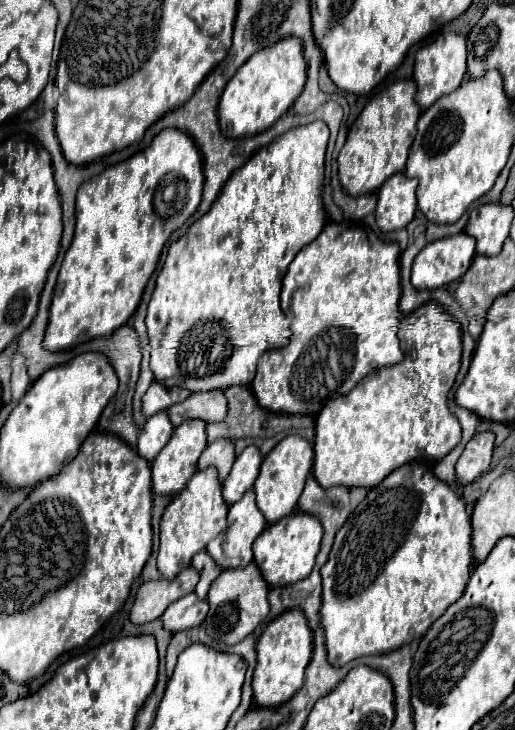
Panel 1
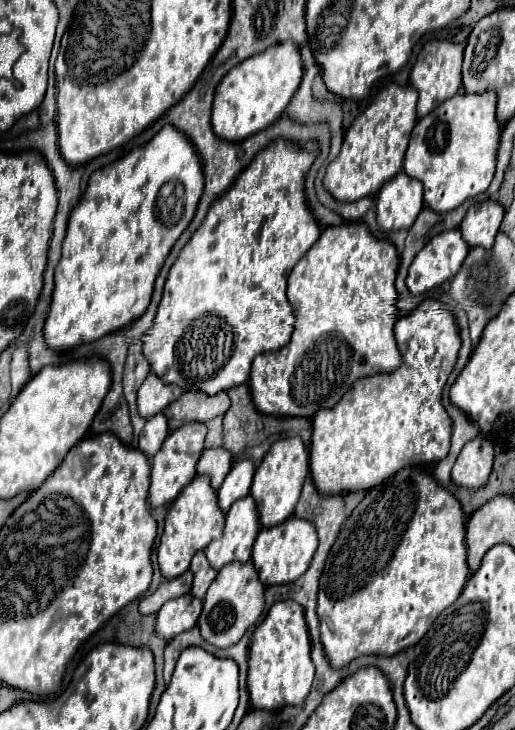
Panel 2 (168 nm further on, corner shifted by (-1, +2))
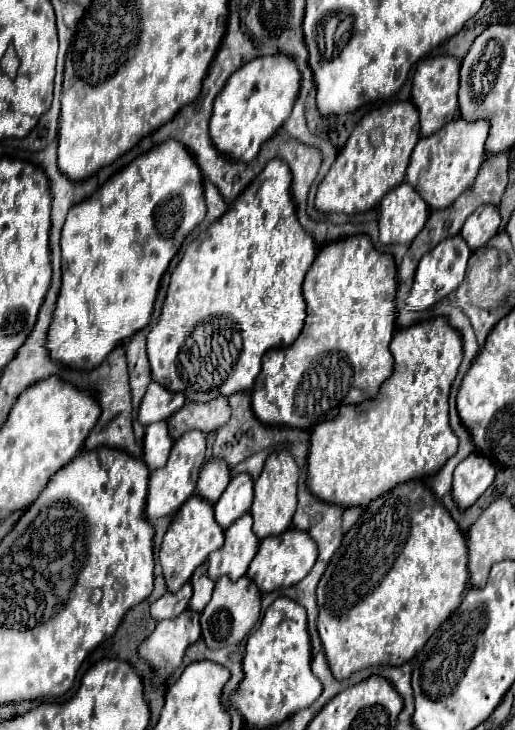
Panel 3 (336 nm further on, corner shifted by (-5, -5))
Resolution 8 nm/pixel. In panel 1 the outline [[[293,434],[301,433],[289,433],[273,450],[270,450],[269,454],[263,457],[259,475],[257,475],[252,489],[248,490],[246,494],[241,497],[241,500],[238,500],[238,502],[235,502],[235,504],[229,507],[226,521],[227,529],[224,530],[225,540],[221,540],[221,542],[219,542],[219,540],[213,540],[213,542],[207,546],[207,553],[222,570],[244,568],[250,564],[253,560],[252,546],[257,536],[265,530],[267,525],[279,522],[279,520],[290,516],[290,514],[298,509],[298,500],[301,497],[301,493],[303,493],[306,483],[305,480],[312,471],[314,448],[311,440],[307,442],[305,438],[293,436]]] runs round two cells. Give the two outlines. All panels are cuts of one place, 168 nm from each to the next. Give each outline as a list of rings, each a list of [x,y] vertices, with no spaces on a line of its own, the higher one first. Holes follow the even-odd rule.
[[[289,433],[263,457],[259,475],[252,486],[257,507],[265,515],[268,525],[279,522],[298,509],[298,500],[303,493],[305,480],[312,471],[314,448],[311,440],[307,442],[305,438],[293,434],[301,433]]]
[[[253,489],[229,507],[226,522],[225,540],[213,540],[207,546],[207,553],[222,570],[244,568],[253,560],[254,540],[268,525],[257,507]]]

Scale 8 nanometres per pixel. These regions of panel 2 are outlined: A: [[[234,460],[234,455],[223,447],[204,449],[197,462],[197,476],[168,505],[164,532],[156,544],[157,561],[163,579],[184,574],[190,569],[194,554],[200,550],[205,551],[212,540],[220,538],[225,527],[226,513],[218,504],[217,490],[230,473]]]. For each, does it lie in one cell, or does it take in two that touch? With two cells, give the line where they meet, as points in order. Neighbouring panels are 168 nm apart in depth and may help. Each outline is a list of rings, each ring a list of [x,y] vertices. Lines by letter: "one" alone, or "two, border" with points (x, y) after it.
A: two, border (197, 474), (206, 475), (210, 479), (210, 484), (216, 490)

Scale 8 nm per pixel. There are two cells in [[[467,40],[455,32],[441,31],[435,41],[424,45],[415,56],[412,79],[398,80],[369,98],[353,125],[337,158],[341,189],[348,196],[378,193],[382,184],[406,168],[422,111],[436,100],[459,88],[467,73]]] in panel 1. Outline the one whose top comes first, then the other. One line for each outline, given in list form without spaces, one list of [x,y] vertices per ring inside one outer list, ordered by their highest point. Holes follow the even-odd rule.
[[[441,31],[435,41],[424,45],[415,56],[412,80],[417,86],[415,100],[421,111],[430,108],[436,100],[459,88],[467,73],[467,40],[455,32]]]
[[[412,79],[398,80],[369,98],[353,125],[337,158],[341,189],[348,196],[378,193],[382,184],[406,168],[422,111],[415,100],[417,86]]]

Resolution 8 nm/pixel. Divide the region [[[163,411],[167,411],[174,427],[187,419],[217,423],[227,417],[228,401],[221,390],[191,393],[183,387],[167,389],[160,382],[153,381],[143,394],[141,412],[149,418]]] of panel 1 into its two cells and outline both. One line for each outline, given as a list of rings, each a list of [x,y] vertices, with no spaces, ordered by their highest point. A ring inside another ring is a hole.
[[[153,381],[151,386],[142,397],[141,412],[143,416],[149,418],[154,416],[156,412],[167,411],[170,406],[184,402],[192,393],[183,387],[167,387],[160,382]]]
[[[210,390],[196,392],[184,402],[178,402],[167,410],[171,425],[176,427],[187,419],[204,420],[206,423],[217,423],[227,417],[228,401],[224,391]]]

